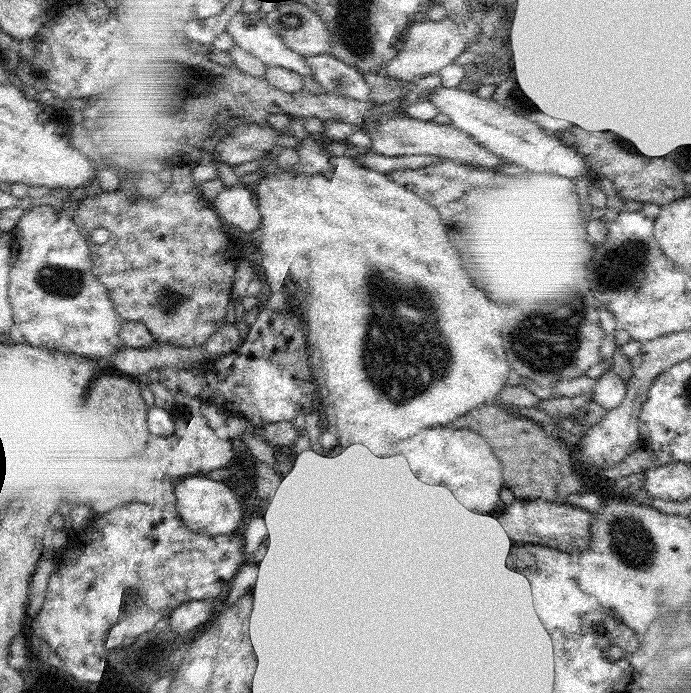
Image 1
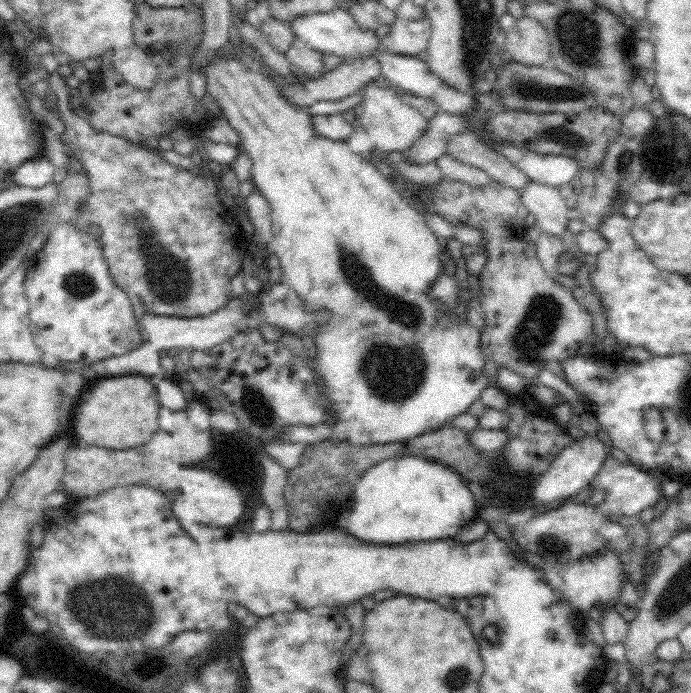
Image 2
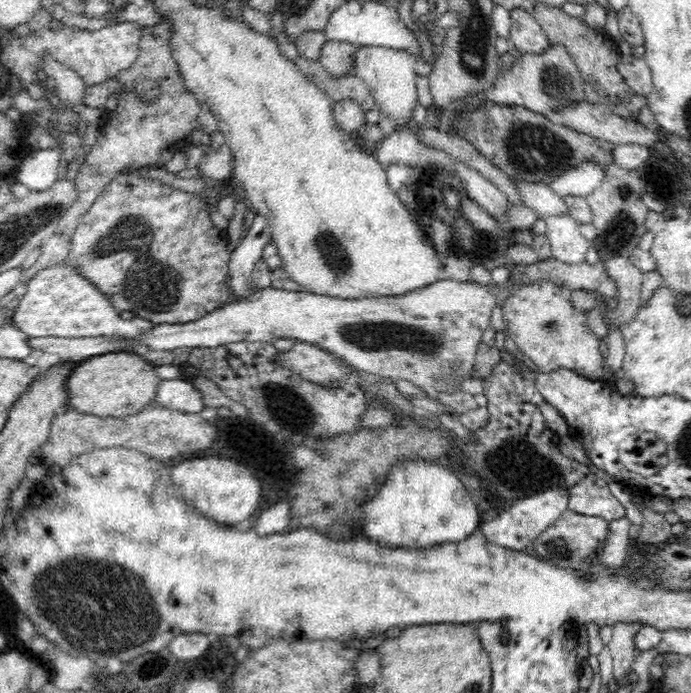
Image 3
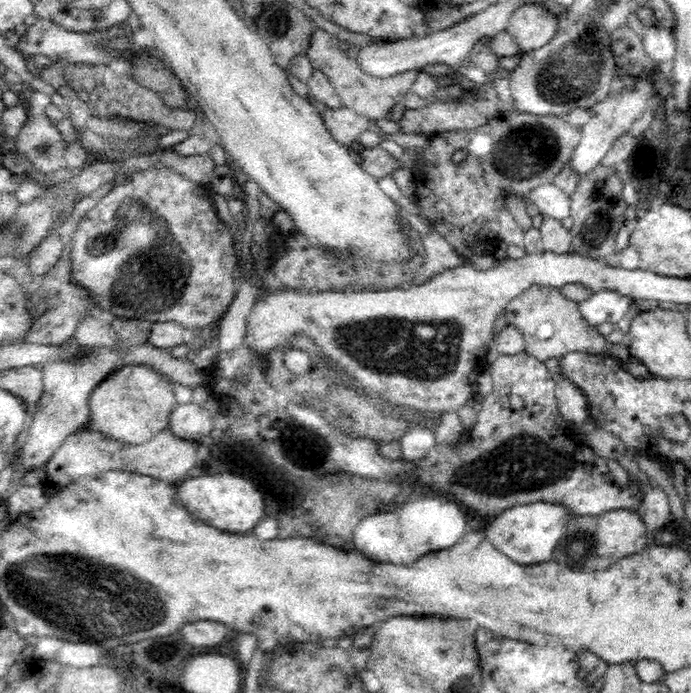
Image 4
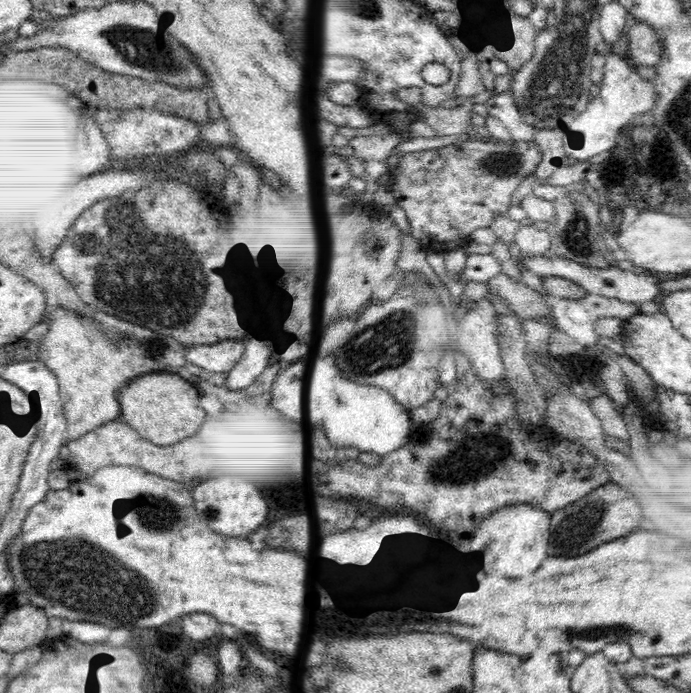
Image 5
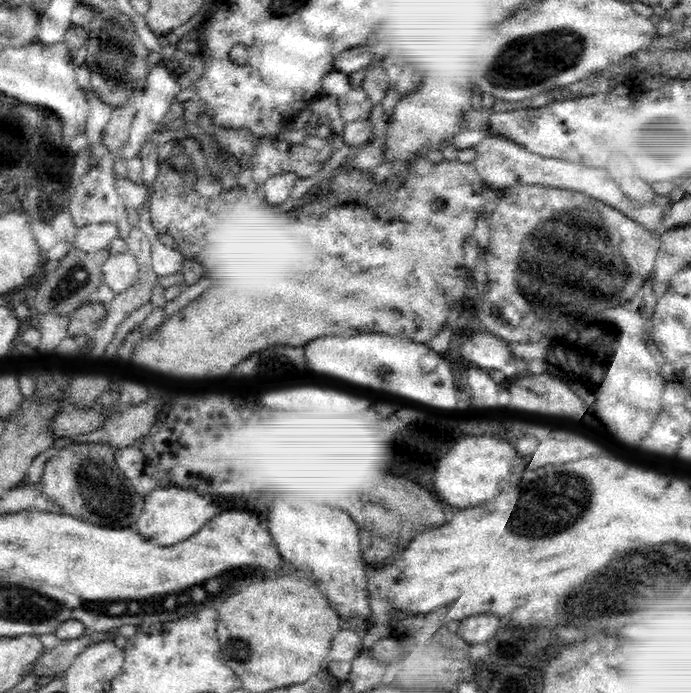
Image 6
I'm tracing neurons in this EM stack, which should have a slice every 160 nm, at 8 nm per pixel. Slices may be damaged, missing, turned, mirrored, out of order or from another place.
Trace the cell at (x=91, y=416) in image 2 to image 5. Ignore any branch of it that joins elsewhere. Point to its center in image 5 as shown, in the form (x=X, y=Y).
(x=163, y=409)

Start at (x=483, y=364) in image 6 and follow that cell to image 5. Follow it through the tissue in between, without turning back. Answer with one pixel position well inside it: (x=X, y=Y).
(x=219, y=358)

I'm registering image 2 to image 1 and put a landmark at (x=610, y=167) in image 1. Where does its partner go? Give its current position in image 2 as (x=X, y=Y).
(x=583, y=171)

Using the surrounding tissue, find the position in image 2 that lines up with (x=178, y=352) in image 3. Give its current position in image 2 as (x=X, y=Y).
(x=180, y=353)

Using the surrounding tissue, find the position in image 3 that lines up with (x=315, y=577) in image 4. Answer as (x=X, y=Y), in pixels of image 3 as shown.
(x=310, y=581)

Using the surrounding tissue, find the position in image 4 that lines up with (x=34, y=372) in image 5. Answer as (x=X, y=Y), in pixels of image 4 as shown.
(x=16, y=380)

